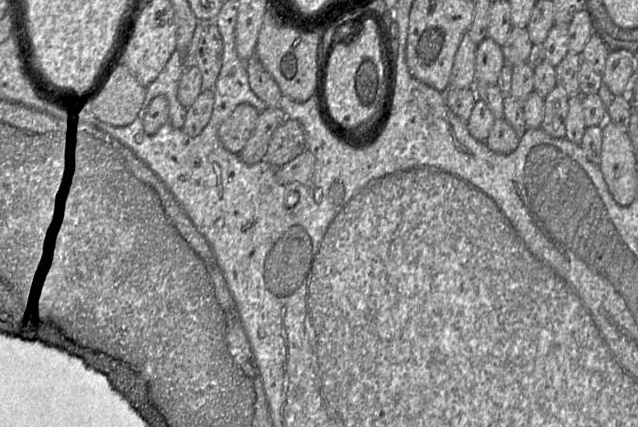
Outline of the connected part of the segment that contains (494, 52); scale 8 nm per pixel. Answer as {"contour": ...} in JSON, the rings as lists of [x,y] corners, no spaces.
{"contour":[[[486,37],[476,47],[474,91],[476,85],[496,85],[504,65],[502,47]]]}

